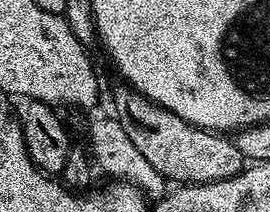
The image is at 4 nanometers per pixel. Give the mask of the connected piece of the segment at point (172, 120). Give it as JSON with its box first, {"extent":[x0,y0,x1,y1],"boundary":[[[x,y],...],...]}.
{"extent":[113,88,243,184],"boundary":[[[132,88],[124,89],[119,91],[113,98],[113,106],[117,109],[115,117],[126,129],[132,143],[139,148],[140,152],[143,152],[144,159],[166,180],[172,180],[177,184],[221,182],[224,178],[234,178],[234,176],[241,173],[243,155],[239,152],[236,141],[232,137],[221,132],[202,130],[199,126],[193,126],[189,122],[185,122],[178,114],[172,114],[170,110],[164,110],[163,107],[152,102],[149,98],[144,98],[139,91]]]}

